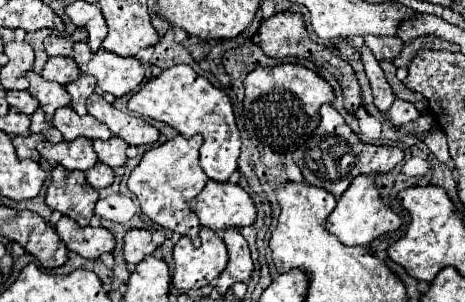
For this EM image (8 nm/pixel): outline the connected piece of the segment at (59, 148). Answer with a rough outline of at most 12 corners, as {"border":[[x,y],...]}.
{"border":[[85,137],[59,143],[43,141],[37,151],[69,171],[97,163]]}

